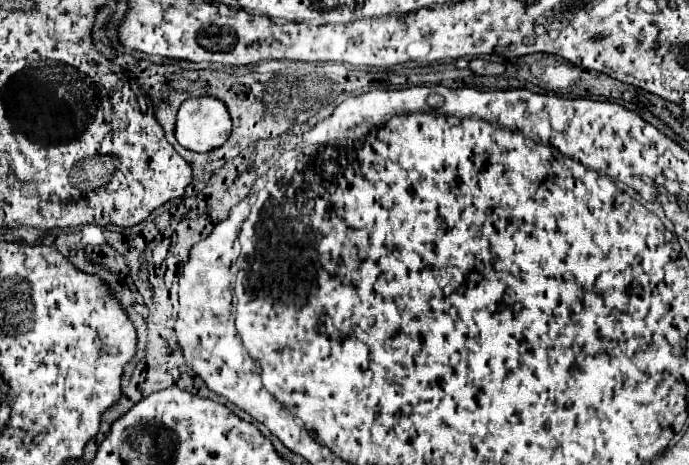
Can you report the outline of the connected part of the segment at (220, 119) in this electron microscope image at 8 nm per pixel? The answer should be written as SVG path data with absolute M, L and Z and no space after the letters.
M213 96L187 98L175 122L177 142L193 152L209 152L225 144L231 134L231 118L225 104Z

